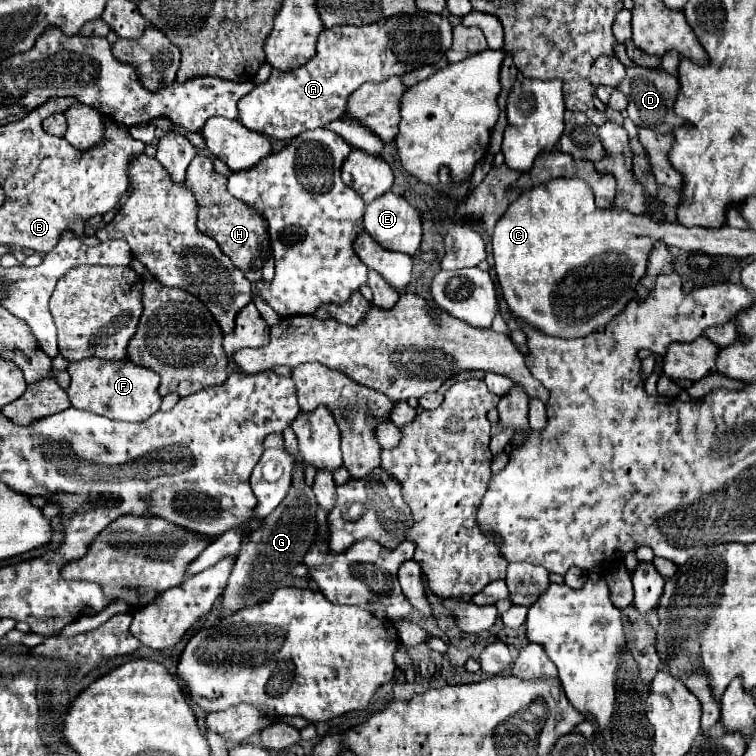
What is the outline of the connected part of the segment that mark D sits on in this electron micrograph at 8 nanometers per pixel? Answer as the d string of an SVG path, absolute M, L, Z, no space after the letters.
M629 67L625 79L621 81L619 89L629 97L629 105L627 105L627 113L629 119L641 129L641 127L649 127L659 135L673 135L675 129L683 127L687 121L683 121L683 117L679 117L675 113L675 99L679 95L679 81L677 77L665 73L665 71L651 71L647 67Z

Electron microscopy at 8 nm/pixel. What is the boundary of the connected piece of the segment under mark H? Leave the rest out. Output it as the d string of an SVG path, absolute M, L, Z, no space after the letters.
M195 155L193 163L187 167L185 187L193 193L199 205L199 219L197 219L199 231L213 237L219 243L221 251L227 257L231 257L235 267L241 269L251 283L261 281L261 269L273 253L269 241L269 229L263 215L259 215L259 211L255 211L253 207L249 207L247 203L243 203L241 199L233 197L227 191L227 177L215 171L213 159L207 155Z

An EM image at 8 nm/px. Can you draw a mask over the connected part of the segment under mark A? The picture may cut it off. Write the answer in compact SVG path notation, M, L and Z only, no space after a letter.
M417 11L415 15L389 17L373 25L335 25L323 29L317 53L291 71L273 69L271 77L239 99L239 121L261 135L291 139L303 131L325 127L347 113L351 93L367 81L385 81L423 65L441 65L451 47L451 23L443 15Z

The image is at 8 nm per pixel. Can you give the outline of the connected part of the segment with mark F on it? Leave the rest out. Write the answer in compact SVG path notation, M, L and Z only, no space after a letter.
M83 359L79 363L69 363L67 371L71 375L67 395L75 409L85 409L117 421L145 421L159 411L159 375L133 365L129 359L121 359L115 363L103 359Z

